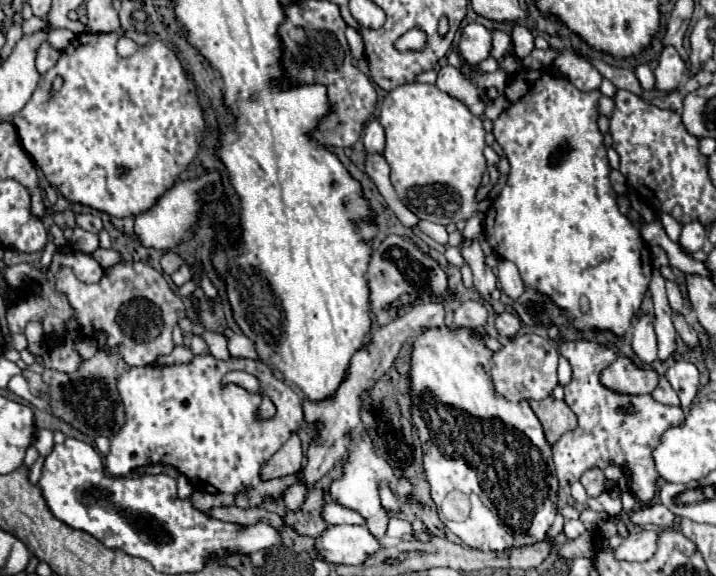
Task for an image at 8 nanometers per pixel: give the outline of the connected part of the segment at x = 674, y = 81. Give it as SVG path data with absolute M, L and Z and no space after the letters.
M667 46L663 50L663 58L659 58L659 66L655 68L655 78L657 78L657 90L663 92L673 92L681 84L685 76L687 64L681 60L677 50L673 46Z

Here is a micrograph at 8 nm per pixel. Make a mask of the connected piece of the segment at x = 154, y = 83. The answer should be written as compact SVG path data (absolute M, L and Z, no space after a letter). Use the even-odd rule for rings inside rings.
M135 30L125 34L79 34L61 52L59 62L41 76L29 102L13 116L13 124L25 150L55 190L59 190L69 202L91 206L115 218L143 214L167 190L171 190L179 174L199 152L205 132L195 82L189 80L179 58L161 40ZM121 36L139 42L139 50L129 58L119 56L115 50L115 42ZM55 76L63 76L65 84L57 94L51 94L51 82Z

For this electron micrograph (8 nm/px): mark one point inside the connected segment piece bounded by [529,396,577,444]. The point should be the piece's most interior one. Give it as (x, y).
(555, 416)

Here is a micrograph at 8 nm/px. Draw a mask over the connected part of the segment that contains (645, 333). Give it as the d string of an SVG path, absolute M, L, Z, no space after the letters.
M643 314L633 322L633 350L647 364L657 358L657 336L651 314Z

